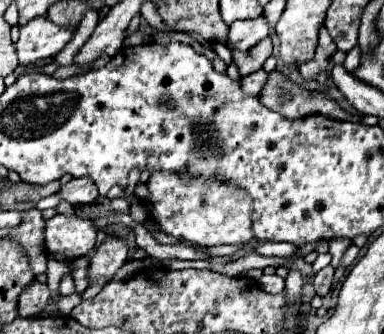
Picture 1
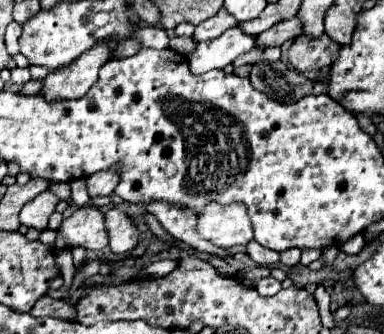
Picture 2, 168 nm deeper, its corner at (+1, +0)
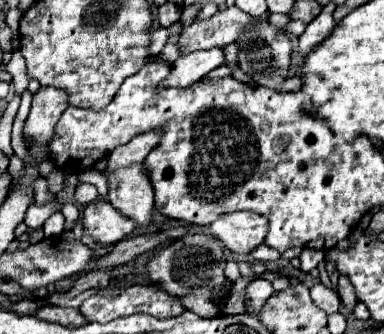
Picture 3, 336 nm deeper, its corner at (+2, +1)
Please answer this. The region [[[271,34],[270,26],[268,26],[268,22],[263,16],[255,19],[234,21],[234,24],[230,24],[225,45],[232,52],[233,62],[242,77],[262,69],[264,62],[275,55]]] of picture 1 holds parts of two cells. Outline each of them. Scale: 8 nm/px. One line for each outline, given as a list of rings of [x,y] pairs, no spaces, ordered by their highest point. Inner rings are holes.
[[[263,16],[249,20],[234,21],[230,24],[227,34],[227,42],[231,52],[248,51],[254,45],[260,43],[262,39],[271,36],[272,31],[266,18]]]
[[[272,37],[262,39],[260,43],[251,47],[248,51],[234,51],[232,52],[232,59],[235,63],[240,75],[246,77],[250,73],[254,73],[263,68],[264,62],[273,55],[275,50],[272,44]]]

